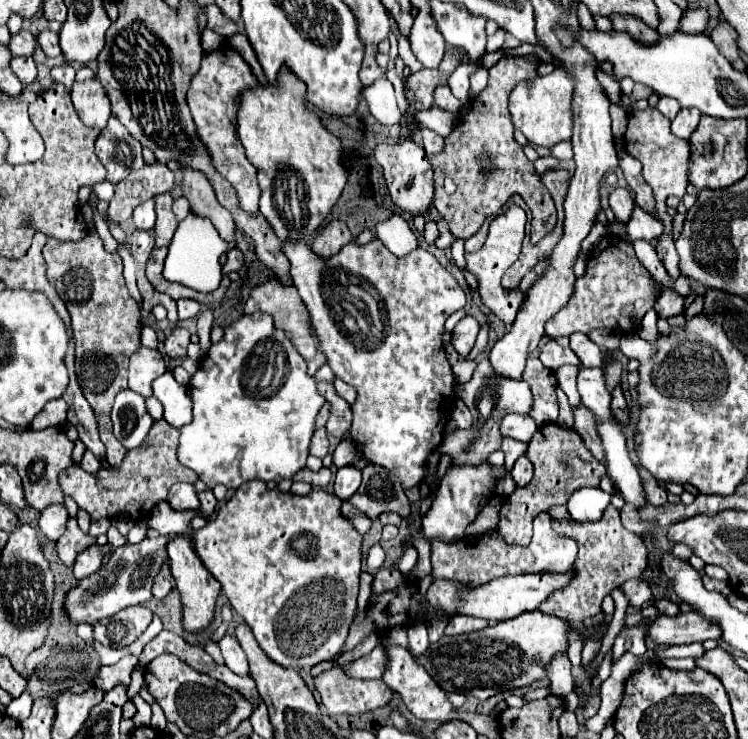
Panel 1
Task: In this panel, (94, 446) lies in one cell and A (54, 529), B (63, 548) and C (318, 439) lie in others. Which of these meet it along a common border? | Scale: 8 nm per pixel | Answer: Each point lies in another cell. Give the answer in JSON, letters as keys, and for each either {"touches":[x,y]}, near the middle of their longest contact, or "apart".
{"A":"apart","B":"apart","C":"apart"}

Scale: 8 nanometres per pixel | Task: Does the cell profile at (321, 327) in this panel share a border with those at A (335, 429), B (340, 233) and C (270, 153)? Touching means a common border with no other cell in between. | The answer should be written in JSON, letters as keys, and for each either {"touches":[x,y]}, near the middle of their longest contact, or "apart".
{"A":{"touches":[352,416]},"B":{"touches":[330,255]},"C":{"touches":[292,238]}}

